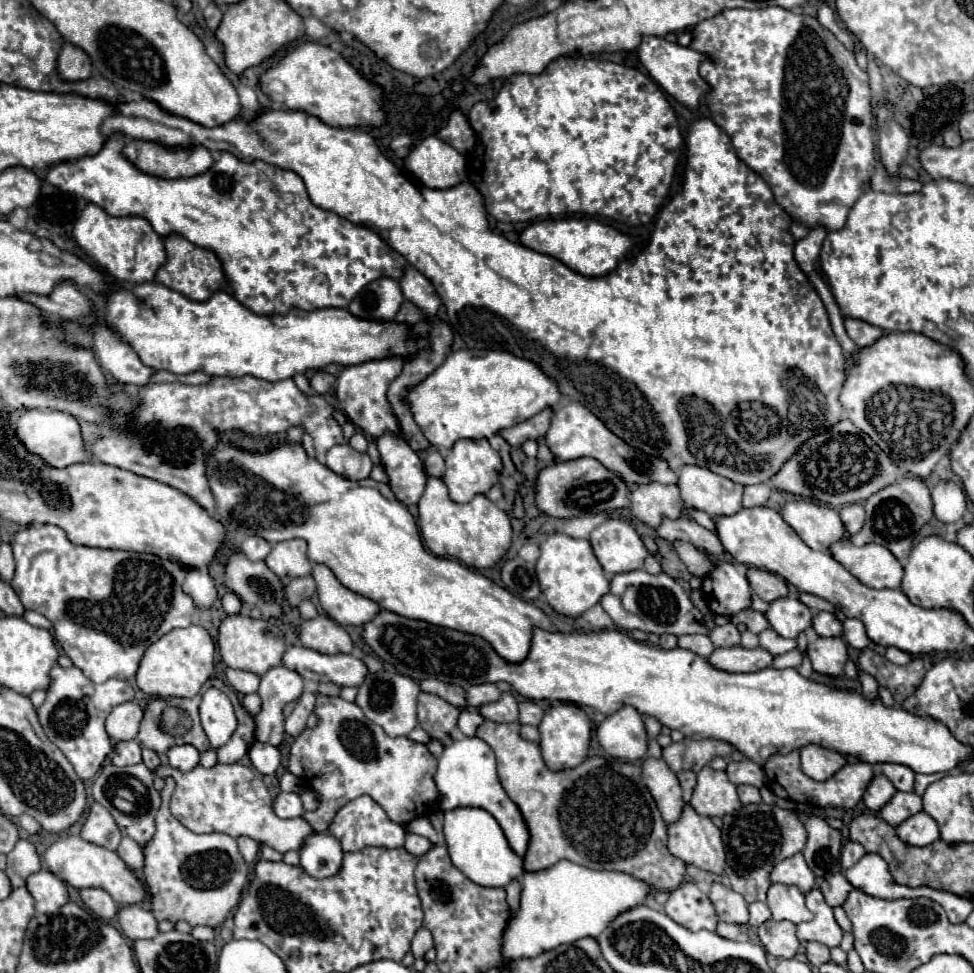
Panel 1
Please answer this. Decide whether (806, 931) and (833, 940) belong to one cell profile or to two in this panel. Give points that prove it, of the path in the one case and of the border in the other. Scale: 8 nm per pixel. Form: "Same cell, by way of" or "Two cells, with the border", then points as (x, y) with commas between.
Same cell, by way of (819, 933)

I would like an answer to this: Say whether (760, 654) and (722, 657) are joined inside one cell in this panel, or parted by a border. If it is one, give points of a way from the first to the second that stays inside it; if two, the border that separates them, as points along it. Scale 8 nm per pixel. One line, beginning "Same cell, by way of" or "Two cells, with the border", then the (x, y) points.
Same cell, by way of (741, 652)

